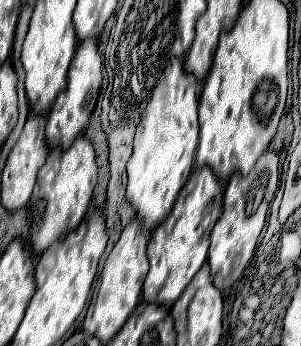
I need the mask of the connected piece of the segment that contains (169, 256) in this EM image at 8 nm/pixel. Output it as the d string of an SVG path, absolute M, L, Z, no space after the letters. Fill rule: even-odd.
M211 167L193 169L185 187L181 189L169 217L155 227L147 245L149 273L143 285L143 299L149 303L161 303L171 307L175 299L183 293L193 275L201 269L207 259L209 233L219 217L219 209L223 209L223 187L219 179L213 175Z

